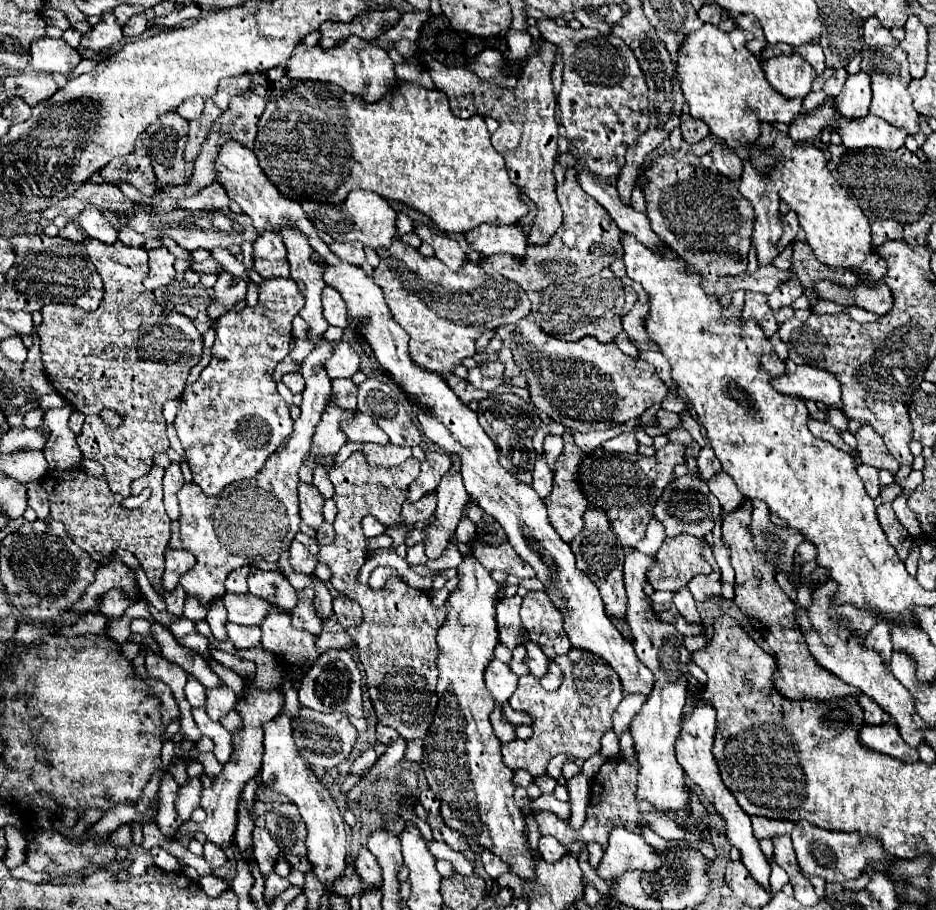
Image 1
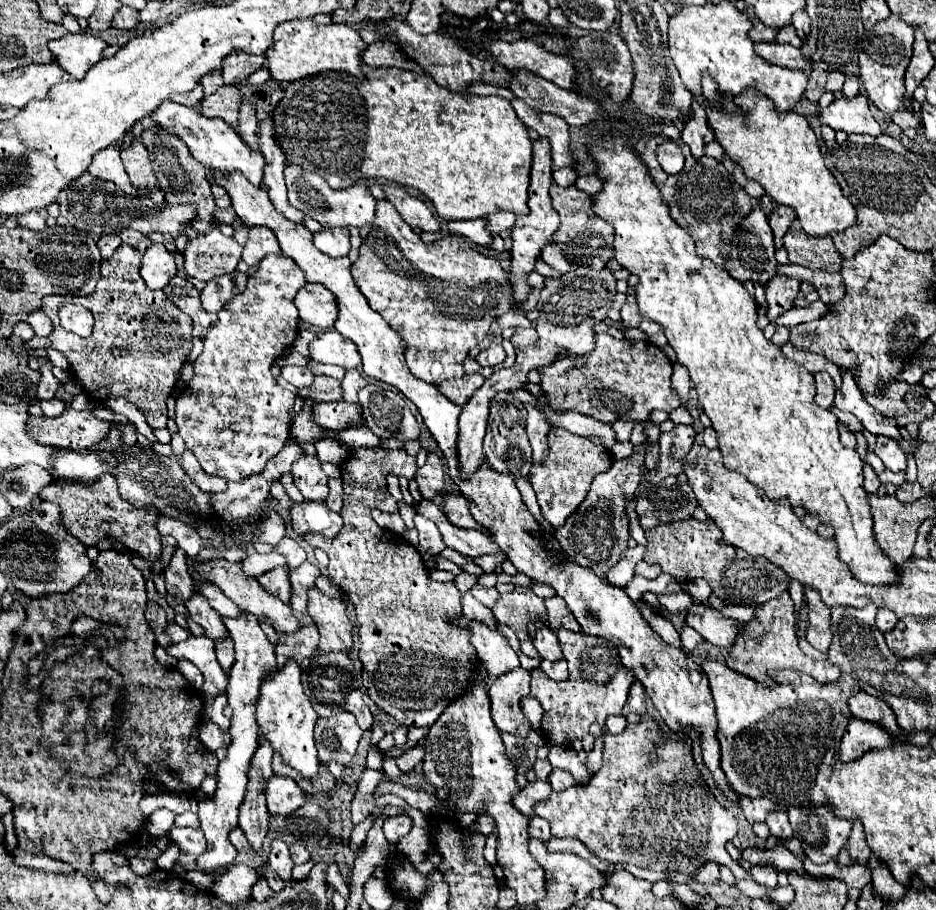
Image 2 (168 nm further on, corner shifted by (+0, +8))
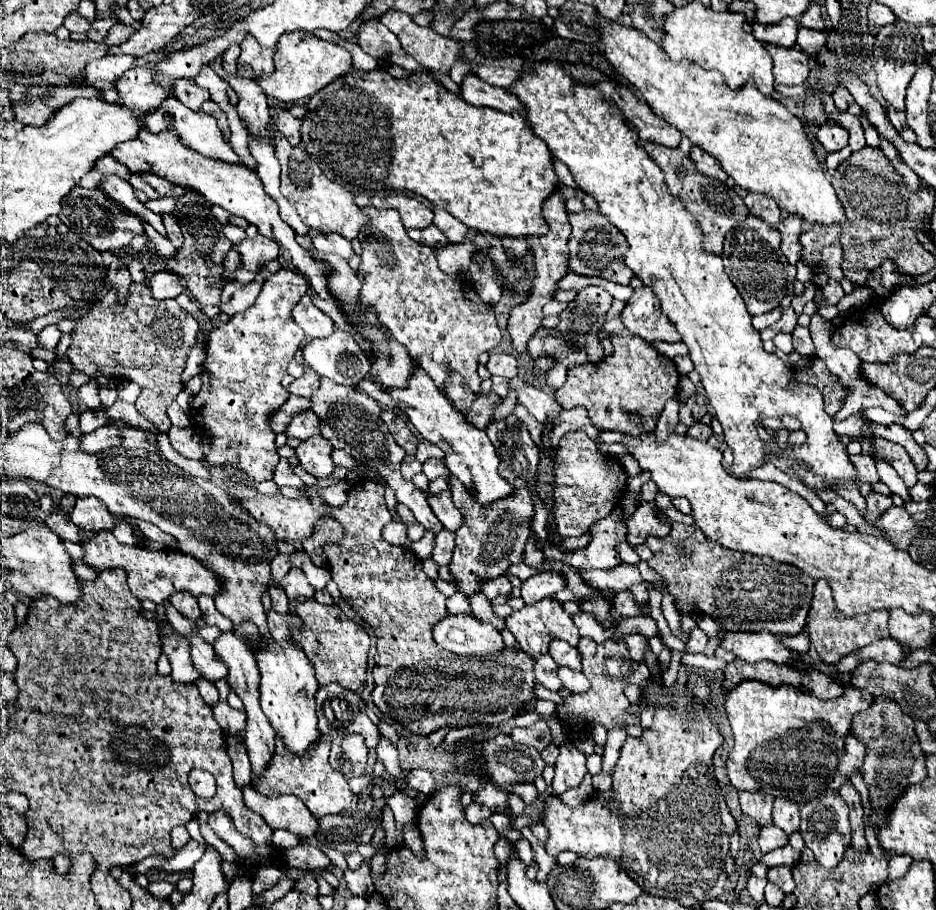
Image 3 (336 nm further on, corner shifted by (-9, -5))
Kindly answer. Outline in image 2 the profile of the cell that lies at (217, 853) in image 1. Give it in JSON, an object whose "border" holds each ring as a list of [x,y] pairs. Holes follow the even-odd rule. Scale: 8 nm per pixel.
{"border":[[[173,828],[169,832],[169,838],[181,852],[187,852],[193,856],[203,854],[205,838],[203,838],[203,832],[199,828]]]}

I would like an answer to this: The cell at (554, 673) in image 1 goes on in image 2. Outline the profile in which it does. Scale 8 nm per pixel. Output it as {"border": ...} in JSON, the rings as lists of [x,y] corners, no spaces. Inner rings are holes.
{"border":[[[543,660],[541,662],[541,670],[555,682],[561,682],[561,680],[567,680],[567,662],[565,660],[559,660],[559,662],[549,662],[549,660]]]}

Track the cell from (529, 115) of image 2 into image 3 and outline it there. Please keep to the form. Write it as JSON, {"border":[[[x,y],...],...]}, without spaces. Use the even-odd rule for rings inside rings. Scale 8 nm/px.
{"border":[[[468,75],[464,81],[462,81],[462,97],[464,101],[468,103],[474,103],[474,105],[480,105],[480,107],[492,107],[492,109],[498,109],[502,113],[508,113],[508,111],[518,111],[524,119],[528,117],[526,111],[524,111],[524,105],[516,99],[516,95],[512,95],[510,91],[502,89],[502,87],[494,87],[482,79],[478,79],[478,75]]]}

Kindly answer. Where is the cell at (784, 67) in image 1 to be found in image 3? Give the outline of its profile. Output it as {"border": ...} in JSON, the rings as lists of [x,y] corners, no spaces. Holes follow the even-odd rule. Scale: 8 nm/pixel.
{"border":[[[764,45],[766,51],[772,55],[774,61],[774,77],[780,85],[802,85],[808,79],[810,63],[808,57],[790,47],[776,47],[776,45]]]}

